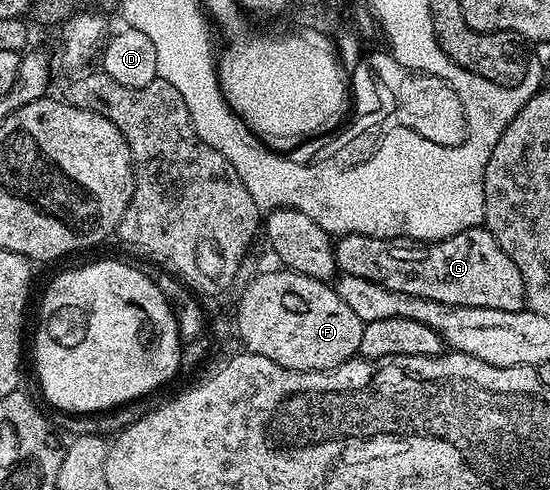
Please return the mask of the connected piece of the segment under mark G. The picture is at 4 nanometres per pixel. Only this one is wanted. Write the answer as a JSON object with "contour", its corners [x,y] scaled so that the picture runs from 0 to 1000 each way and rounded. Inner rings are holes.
{"contour":[[[864,461],[847,473],[833,473],[825,482],[807,486],[784,498],[729,498],[704,486],[675,486],[664,478],[627,478],[613,484],[611,549],[618,559],[651,563],[658,571],[673,571],[695,580],[716,596],[738,596],[745,604],[764,604],[775,612],[818,620],[820,624],[860,624],[862,629],[905,629],[920,637],[955,631],[953,582],[949,563],[913,514],[905,490],[880,461]]]}

